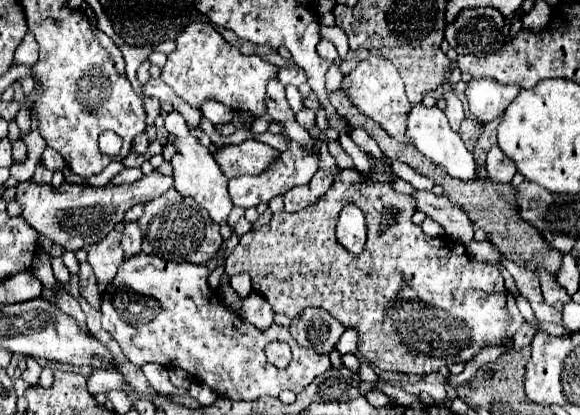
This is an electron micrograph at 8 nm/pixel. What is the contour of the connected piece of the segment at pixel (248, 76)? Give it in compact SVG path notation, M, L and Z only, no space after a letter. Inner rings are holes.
M192 23L178 35L176 51L168 55L160 79L192 107L200 107L204 99L212 97L236 111L248 111L258 117L266 111L266 85L276 71L278 67L256 55L242 55L236 47L226 43L210 23Z

